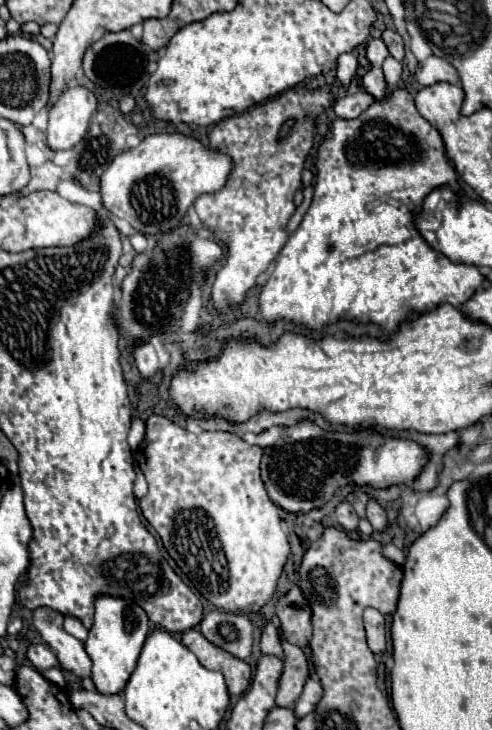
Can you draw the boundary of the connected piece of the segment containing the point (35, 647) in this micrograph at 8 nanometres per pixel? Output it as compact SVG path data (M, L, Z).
M32 644L26 650L26 658L38 672L46 672L48 668L58 668L60 662L56 654L46 646L46 644Z

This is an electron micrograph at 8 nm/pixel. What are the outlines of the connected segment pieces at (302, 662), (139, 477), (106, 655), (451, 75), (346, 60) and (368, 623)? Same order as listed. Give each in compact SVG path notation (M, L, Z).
M282 638L282 648L284 648L284 668L278 680L276 706L292 708L308 678L308 658L302 652L302 648L290 644L286 638Z
M135 463L135 471L136 471L136 482L134 482L134 496L140 500L140 498L144 498L146 496L146 492L148 492L148 486L146 486L146 480L144 480L144 474L140 470L138 463Z
M108 594L96 596L96 614L90 628L88 640L84 644L88 656L92 658L92 680L98 692L116 692L120 694L128 682L128 676L134 672L142 644L150 630L150 620L144 608L138 602L128 598L116 598Z
M434 54L418 64L414 76L422 86L432 86L436 82L450 82L450 84L460 82L456 68L450 62L446 62L444 58L438 58Z
M352 52L342 54L342 56L338 58L338 80L340 80L344 86L348 86L350 80L352 80L352 76L354 76L354 72L356 72L356 68L358 68L356 56L354 56Z
M376 608L364 610L364 628L368 638L368 648L376 654L386 648L386 630L384 630L384 616Z

